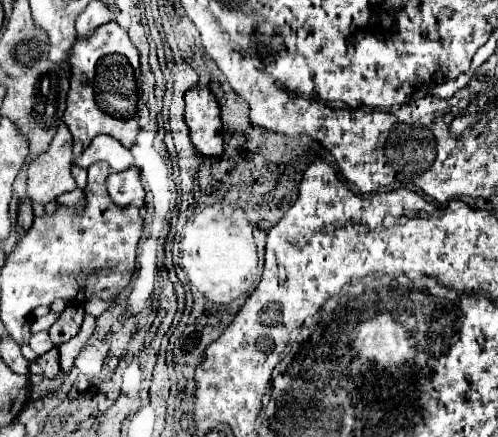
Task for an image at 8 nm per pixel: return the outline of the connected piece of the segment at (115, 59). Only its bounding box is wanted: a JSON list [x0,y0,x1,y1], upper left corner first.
[64,22,140,148]

